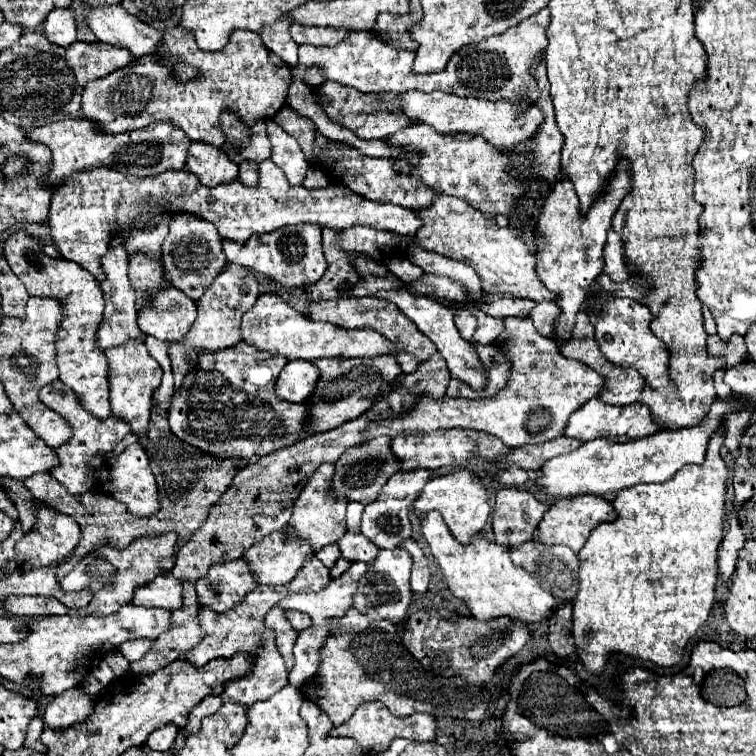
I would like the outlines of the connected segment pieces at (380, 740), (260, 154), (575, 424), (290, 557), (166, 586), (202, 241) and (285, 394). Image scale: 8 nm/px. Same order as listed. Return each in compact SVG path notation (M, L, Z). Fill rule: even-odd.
M373 701L373 703L361 703L343 725L333 727L329 733L337 735L337 737L351 737L363 747L365 755L377 755L379 751L385 751L389 747L391 739L397 739L397 737L415 739L415 741L431 741L435 737L435 717L427 715L427 713L395 717L387 711L387 707L383 707L383 703Z
M259 121L253 125L253 139L251 139L251 147L245 147L243 151L227 151L227 155L235 161L241 163L243 159L251 159L251 161L263 161L269 159L271 155L271 145L267 143L267 133L263 127L265 121Z
M591 399L587 401L583 407L579 407L579 411L575 411L565 427L565 435L579 439L579 441L587 441L587 439L597 439L597 437L605 437L611 441L631 441L631 439L641 439L647 435L657 433L659 427L655 427L647 407L643 407L643 403L631 403L631 405L603 405L599 399Z
M281 529L245 551L243 561L249 565L257 583L285 585L297 575L299 565L303 565L307 555L313 555L311 547L307 547L307 543L285 543Z
M157 575L151 583L135 589L131 603L143 607L179 609L183 606L182 585L175 577Z
M183 213L173 215L169 227L171 231L163 243L165 273L177 289L181 289L191 299L199 299L205 293L205 289L213 283L213 279L219 275L223 265L227 263L221 251L221 237L209 221L193 215L183 215Z
M299 359L289 361L275 383L275 393L279 395L279 399L291 403L303 403L305 399L309 399L317 377L319 369L313 363Z

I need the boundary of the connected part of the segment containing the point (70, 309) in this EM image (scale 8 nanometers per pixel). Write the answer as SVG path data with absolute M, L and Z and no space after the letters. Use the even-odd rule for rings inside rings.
M17 229L7 237L3 253L13 273L27 287L29 295L63 299L65 317L59 327L57 339L59 379L77 395L81 407L85 407L97 419L107 419L111 415L107 387L107 357L95 347L95 335L103 319L103 293L99 283L95 283L95 277L87 275L87 271L83 271L77 263L45 255L39 239L29 235L25 229Z

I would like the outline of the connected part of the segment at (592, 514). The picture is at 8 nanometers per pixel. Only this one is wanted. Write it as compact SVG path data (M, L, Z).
M577 495L575 499L559 499L543 515L539 529L537 529L537 539L547 545L567 545L577 553L585 545L589 533L599 523L613 521L615 517L617 515L615 515L615 509L611 507L611 503L599 495Z

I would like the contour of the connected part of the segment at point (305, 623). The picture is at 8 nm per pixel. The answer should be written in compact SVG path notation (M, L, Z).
M285 611L285 617L287 617L287 621L291 623L291 627L295 627L295 631L297 633L301 633L303 629L307 629L307 627L311 627L311 617L309 615L303 615L303 613L299 613L299 611Z

